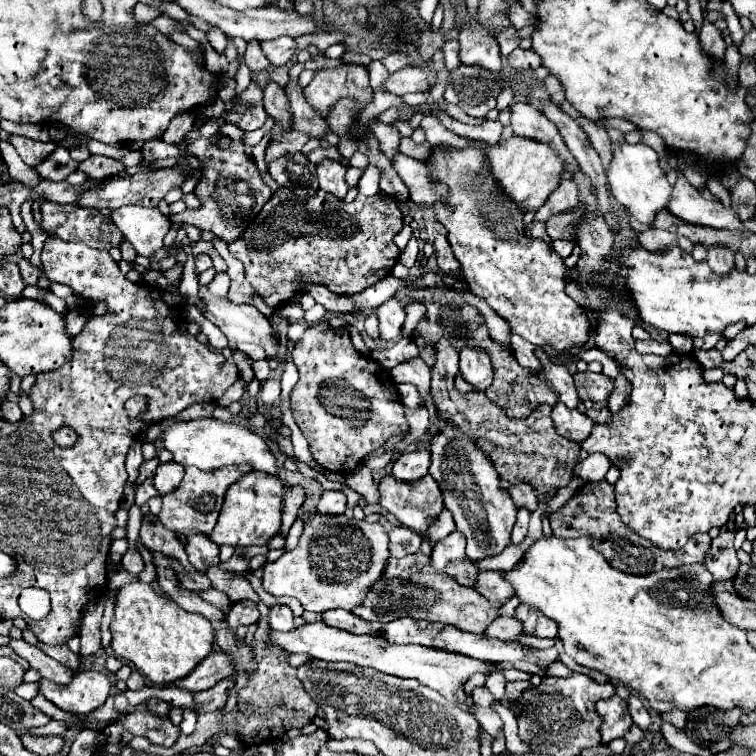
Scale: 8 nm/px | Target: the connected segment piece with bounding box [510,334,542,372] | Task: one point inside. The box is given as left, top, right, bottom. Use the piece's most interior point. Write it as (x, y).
(521, 349)

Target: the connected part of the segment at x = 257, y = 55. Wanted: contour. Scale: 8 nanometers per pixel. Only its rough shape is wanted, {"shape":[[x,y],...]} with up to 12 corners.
{"shape":[[248,42],[244,62],[252,72],[266,70],[260,42]]}

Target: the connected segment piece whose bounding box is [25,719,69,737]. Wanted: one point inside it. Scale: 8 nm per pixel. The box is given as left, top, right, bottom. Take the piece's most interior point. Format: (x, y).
(58, 728)

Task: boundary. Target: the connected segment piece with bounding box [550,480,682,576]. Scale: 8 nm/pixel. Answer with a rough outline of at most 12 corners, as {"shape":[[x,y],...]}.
{"shape":[[588,482],[550,516],[556,538],[594,538],[620,572],[666,564],[620,520],[614,486]]}

